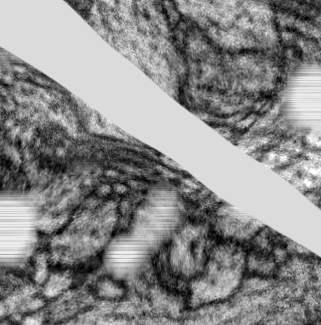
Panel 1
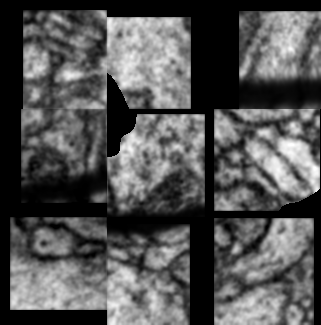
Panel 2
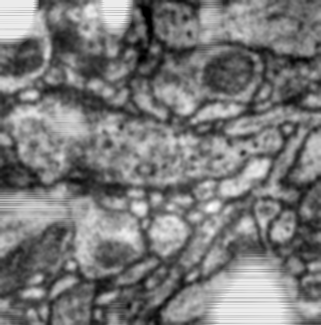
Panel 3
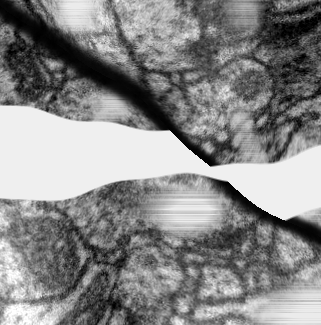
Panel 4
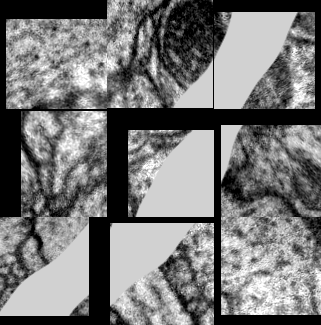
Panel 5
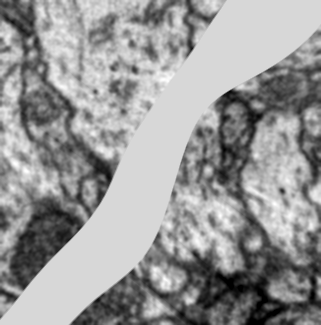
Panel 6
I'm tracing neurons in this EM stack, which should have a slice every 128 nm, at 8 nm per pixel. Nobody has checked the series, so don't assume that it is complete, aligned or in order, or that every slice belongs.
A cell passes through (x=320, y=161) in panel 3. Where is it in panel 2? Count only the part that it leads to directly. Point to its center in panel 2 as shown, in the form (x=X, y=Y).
(x=91, y=225)

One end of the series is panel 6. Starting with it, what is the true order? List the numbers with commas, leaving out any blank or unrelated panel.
6, 5, 2, 1, 4, 3

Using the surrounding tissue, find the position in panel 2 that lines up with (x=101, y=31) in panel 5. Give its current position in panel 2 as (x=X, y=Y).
(x=119, y=24)

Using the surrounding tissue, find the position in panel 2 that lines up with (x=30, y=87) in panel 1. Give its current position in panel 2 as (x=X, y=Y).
(x=83, y=133)

